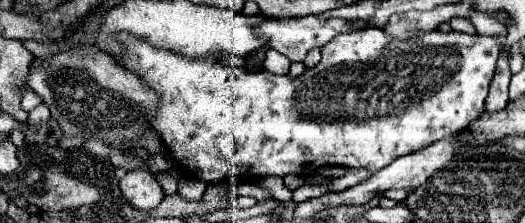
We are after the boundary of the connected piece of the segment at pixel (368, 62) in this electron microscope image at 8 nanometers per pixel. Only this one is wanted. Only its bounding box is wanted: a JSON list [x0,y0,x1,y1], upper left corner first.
[116,27,500,183]

